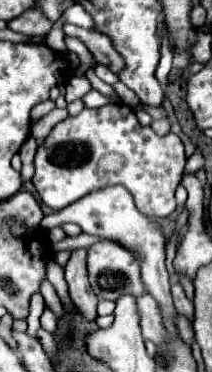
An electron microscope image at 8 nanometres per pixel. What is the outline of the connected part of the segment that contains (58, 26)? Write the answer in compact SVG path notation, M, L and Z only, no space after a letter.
M62 18L58 19L51 31L45 37L45 43L54 51L65 55L67 53L66 45L65 45L65 35L63 32L64 20Z

